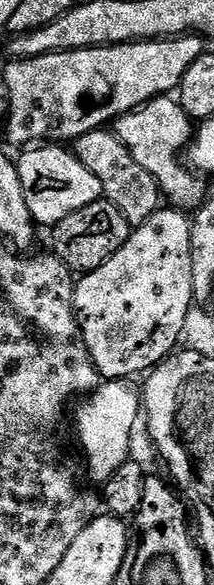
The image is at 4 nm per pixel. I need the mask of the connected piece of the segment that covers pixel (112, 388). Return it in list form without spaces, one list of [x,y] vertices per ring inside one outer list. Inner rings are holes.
[[[126,380],[103,383],[77,405],[78,440],[86,455],[86,468],[98,486],[105,485],[106,480],[112,478],[112,474],[116,474],[131,455],[130,439],[134,436],[134,427],[140,424],[140,392],[130,384],[133,383]]]

